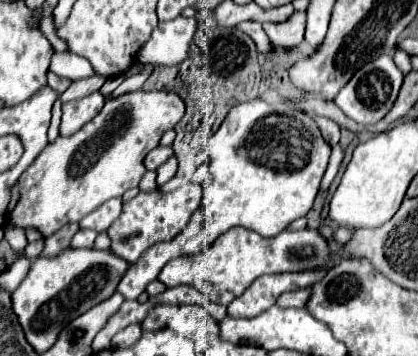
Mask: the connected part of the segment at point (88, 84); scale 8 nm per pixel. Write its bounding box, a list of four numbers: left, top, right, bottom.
[60,75,104,103]

